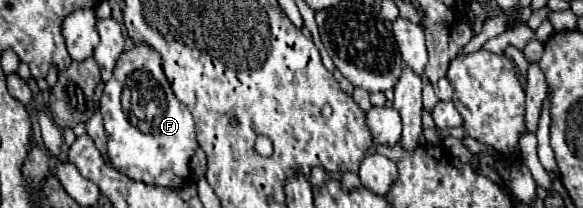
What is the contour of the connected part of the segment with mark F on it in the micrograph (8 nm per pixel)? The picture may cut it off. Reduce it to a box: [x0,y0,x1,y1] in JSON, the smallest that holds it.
[101,45,199,189]

